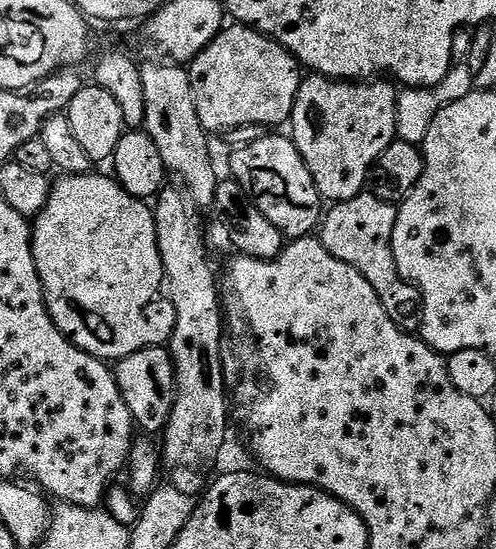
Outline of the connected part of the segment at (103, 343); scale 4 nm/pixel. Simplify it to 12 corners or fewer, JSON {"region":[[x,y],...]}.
{"region":[[67,174],[32,219],[51,320],[83,352],[165,346],[148,201]]}

